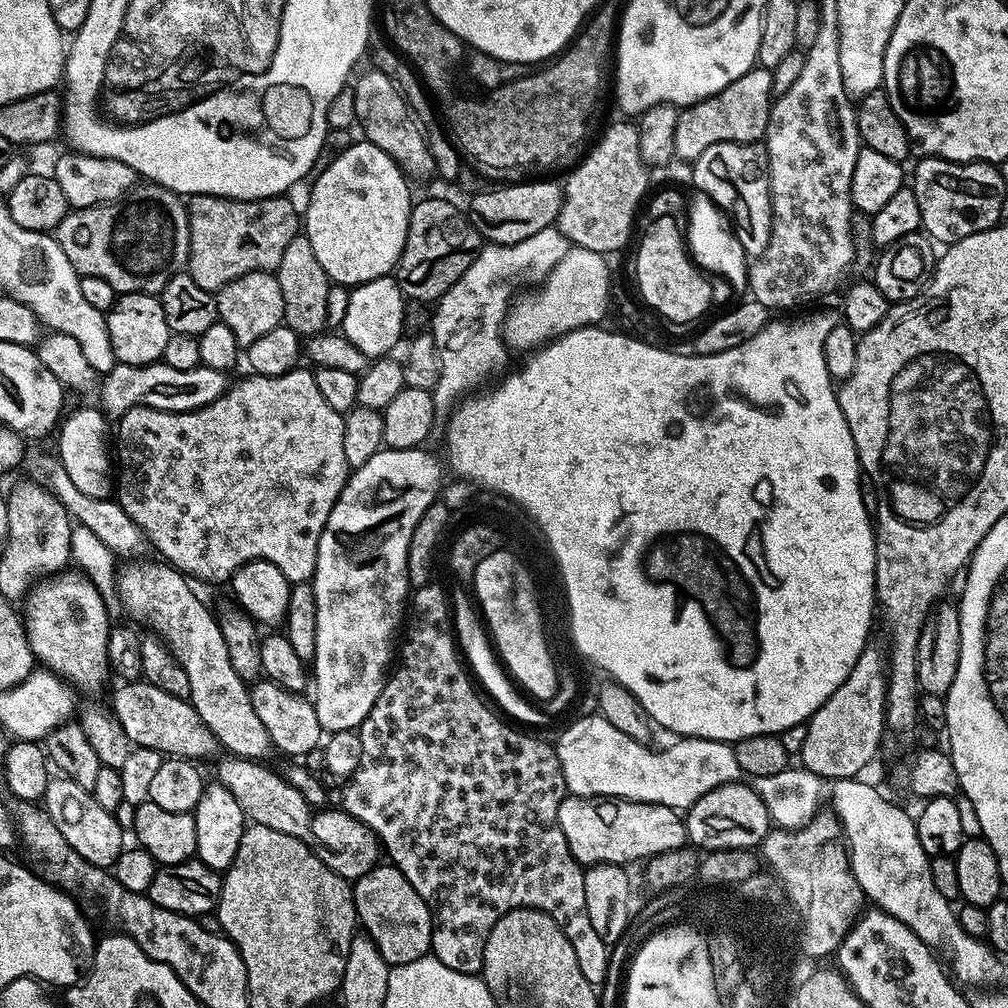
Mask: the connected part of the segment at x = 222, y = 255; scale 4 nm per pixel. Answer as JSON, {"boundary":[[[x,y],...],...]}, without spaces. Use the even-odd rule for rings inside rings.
{"boundary":[[[287,195],[261,200],[227,200],[224,196],[194,196],[187,201],[187,275],[213,294],[226,282],[251,272],[275,273],[286,246],[301,231],[302,216]]]}

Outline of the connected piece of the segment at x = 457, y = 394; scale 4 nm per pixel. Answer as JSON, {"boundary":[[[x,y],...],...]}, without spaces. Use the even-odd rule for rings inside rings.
{"boundary":[[[555,226],[538,230],[538,234],[522,238],[522,242],[485,243],[466,274],[435,301],[430,331],[438,346],[440,377],[431,393],[437,417],[447,417],[468,396],[467,392],[480,390],[475,388],[482,387],[499,368],[507,366],[510,352],[505,347],[502,329],[509,305],[525,286],[544,283],[569,247],[568,239]]]}

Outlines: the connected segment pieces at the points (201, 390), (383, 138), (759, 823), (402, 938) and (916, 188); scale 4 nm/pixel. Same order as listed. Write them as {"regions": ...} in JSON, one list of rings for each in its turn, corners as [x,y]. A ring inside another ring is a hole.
{"regions":[[[[117,362],[99,381],[98,404],[105,417],[119,418],[141,406],[157,408],[163,412],[193,412],[195,408],[204,408],[220,396],[221,385],[192,384],[192,379],[194,379],[193,373],[186,370],[174,370],[174,366],[166,366],[163,362],[142,366],[130,366]]],[[[367,70],[354,80],[354,110],[356,124],[364,131],[363,139],[367,143],[378,146],[402,169],[405,176],[413,181],[424,180],[435,173],[436,163],[428,149],[428,141],[421,125],[414,119],[408,102],[396,83],[386,74],[375,70]]],[[[739,781],[716,787],[709,794],[704,794],[687,809],[684,821],[687,841],[704,852],[734,848],[753,849],[763,841],[772,826],[771,816],[761,796],[751,785],[746,786]]],[[[380,862],[369,872],[359,873],[352,884],[352,897],[359,927],[374,941],[387,964],[405,964],[429,955],[434,927],[432,911],[395,864]]],[[[937,156],[920,158],[916,173],[910,176],[910,187],[921,210],[920,228],[937,245],[947,246],[996,227],[1004,208],[1004,176],[1000,171],[995,164],[963,164]]]]}

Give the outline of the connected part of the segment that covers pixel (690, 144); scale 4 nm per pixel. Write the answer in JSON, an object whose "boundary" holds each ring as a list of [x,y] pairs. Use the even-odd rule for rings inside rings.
{"boundary":[[[755,67],[738,82],[730,82],[726,90],[718,90],[697,104],[689,104],[679,109],[678,126],[674,126],[675,159],[695,162],[709,146],[718,142],[738,142],[739,144],[754,144],[763,141],[768,134],[768,119],[772,113],[772,73],[769,69]]]}

